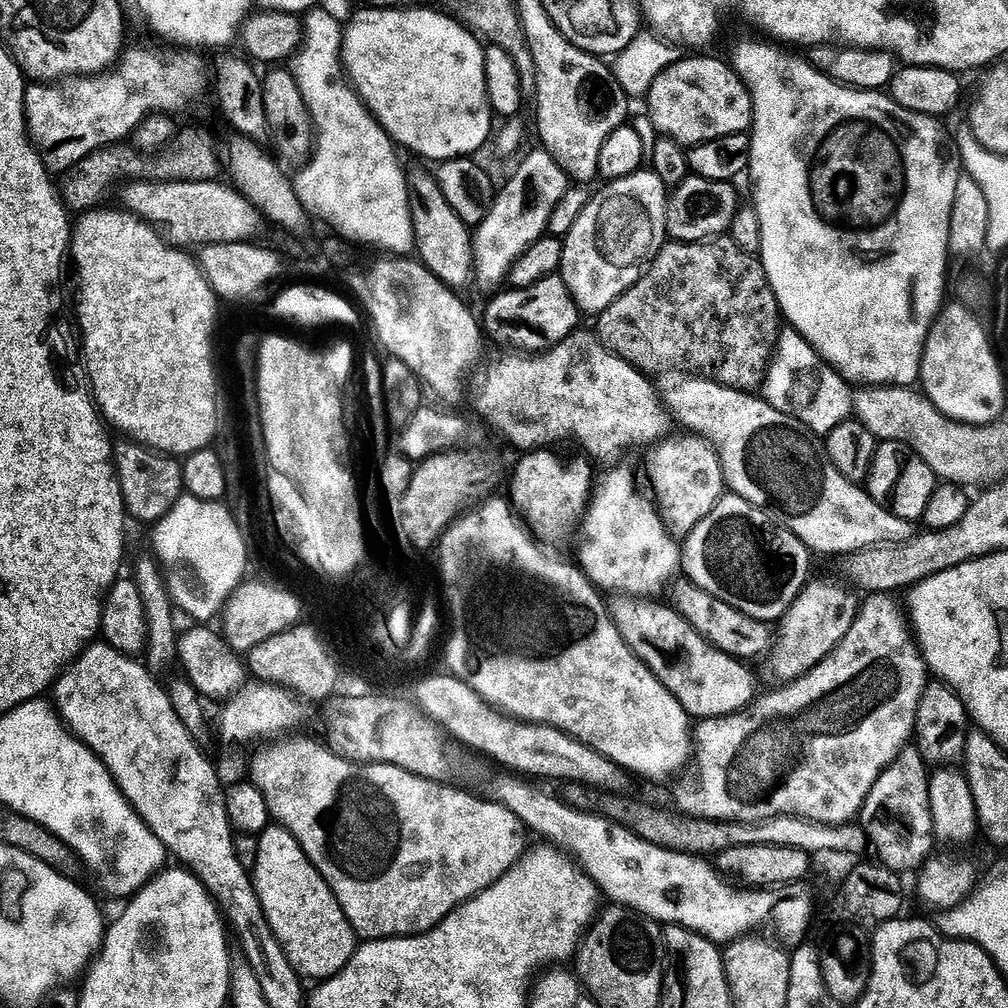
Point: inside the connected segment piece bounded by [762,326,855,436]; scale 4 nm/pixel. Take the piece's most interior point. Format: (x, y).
(799, 383)

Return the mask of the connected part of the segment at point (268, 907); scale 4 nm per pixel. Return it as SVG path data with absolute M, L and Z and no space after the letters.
M269 826L258 837L258 854L250 875L256 885L256 893L262 902L262 910L286 954L286 958L294 966L301 977L308 976L312 982L323 982L336 976L347 966L350 958L356 953L358 937L352 923L346 918L338 898L334 898L332 885L327 884L322 874L310 862L310 858L302 850L302 846L290 834L290 830L279 826Z

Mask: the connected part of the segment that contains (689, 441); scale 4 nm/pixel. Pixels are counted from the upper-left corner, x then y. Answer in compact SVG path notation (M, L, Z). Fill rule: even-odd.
M692 434L684 436L684 438L661 441L649 449L646 456L647 474L666 476L666 488L660 488L656 492L658 500L656 508L664 527L678 538L687 537L698 522L708 517L710 511L726 492L724 471L715 448L703 437Z

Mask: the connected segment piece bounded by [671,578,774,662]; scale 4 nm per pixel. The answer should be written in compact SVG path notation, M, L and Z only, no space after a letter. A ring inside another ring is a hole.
M687 578L677 579L671 588L671 603L676 611L718 650L736 657L741 662L752 662L755 656L763 657L773 647L774 632L773 629L772 632L768 629L771 627L765 621L750 618L750 614L742 614L734 610L734 606L726 606L726 602L714 598L714 594L706 594L706 590L694 586Z

